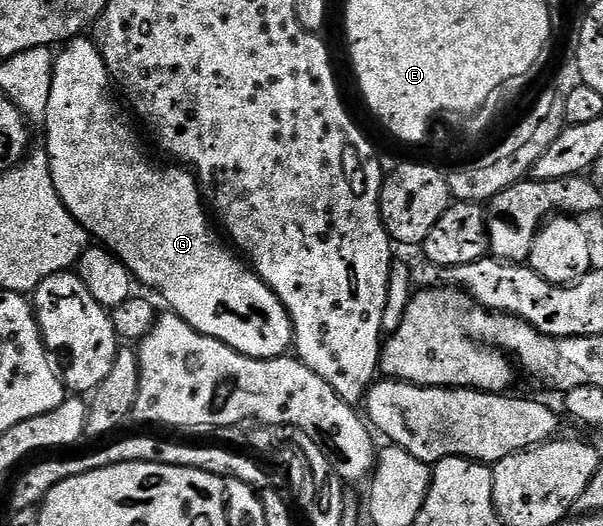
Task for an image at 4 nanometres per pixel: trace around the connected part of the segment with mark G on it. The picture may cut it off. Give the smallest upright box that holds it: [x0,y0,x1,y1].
[42,36,294,358]

